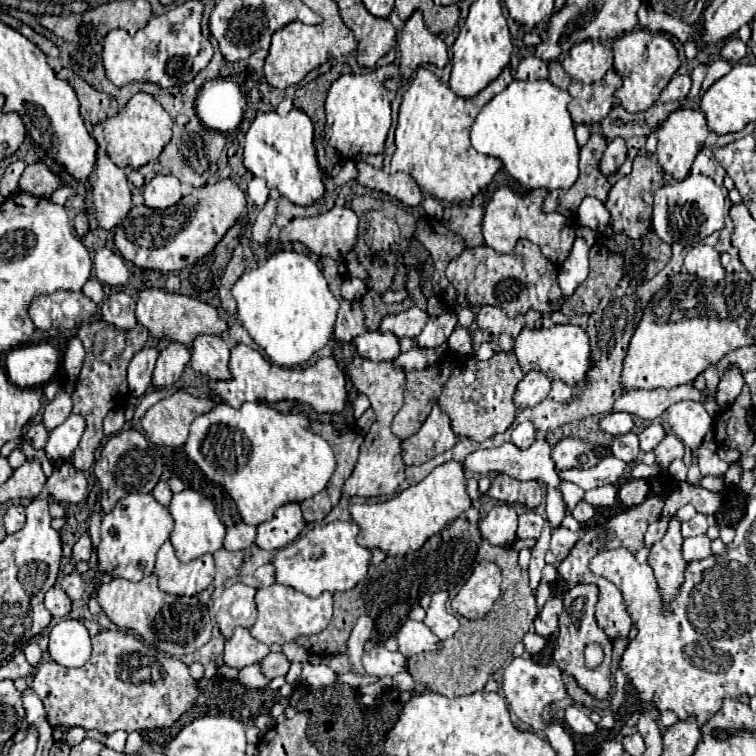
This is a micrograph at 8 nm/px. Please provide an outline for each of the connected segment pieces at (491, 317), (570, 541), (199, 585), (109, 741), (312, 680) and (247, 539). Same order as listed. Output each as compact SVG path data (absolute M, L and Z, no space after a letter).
M482 305L482 309L478 311L476 315L476 325L486 331L486 333L492 333L492 335L500 335L500 333L506 333L510 337L518 335L520 329L524 325L532 325L536 327L536 323L540 323L542 319L542 313L540 311L528 311L524 315L516 315L516 317L508 317L504 311L500 311L498 307L492 307L492 305Z
M556 527L552 533L552 541L550 541L550 551L554 553L554 557L558 561L566 559L566 555L570 553L570 549L574 547L574 543L578 541L578 533L564 529L564 527Z
M166 541L156 559L154 573L160 579L160 589L172 595L196 595L204 591L214 579L214 559L210 553L182 563L170 541Z
M89 731L89 737L96 739L107 747L114 749L117 752L124 751L124 745L126 742L128 734L124 731L116 731L110 734L108 737L104 737L98 733L98 731Z
M305 664L302 670L301 681L311 689L317 690L335 685L337 676L332 669L324 664L318 666Z
M236 523L226 531L224 537L224 547L228 551L238 551L238 549L246 549L254 543L256 537L256 527L246 525L246 523Z

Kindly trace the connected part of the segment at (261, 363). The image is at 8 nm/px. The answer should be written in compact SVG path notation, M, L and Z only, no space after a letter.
M238 343L230 351L230 379L226 381L208 381L212 393L216 393L230 407L242 407L246 401L266 401L276 403L282 399L300 401L312 405L318 413L338 413L346 403L346 379L338 369L332 357L322 357L308 367L280 367L264 359L256 349L250 349L244 343Z

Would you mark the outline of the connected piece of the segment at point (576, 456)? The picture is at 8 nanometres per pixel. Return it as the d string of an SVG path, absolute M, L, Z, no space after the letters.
M564 437L560 439L552 449L552 459L556 467L568 469L568 467L590 467L598 463L598 457L594 451L580 439L580 437Z

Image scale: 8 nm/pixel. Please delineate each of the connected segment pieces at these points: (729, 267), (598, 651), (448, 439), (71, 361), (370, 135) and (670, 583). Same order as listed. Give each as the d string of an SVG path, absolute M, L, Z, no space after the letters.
M733 247L729 250L728 253L723 253L720 257L724 269L726 269L728 273L734 273L744 270L744 266L738 256L738 250Z
M590 643L584 649L584 659L586 659L586 667L590 669L598 667L603 661L603 650L601 646Z
M440 405L432 407L432 413L420 427L420 431L402 441L404 463L406 465L422 465L438 453L448 451L460 441L460 437L452 431L452 423Z
M74 337L70 339L68 347L66 347L66 353L64 353L64 369L68 373L69 383L74 385L82 369L82 361L84 361L84 347L82 343Z
M342 75L336 79L326 97L326 141L342 153L344 159L356 159L360 155L376 155L384 151L386 133L392 125L388 89L370 75Z
M672 517L662 541L654 543L650 549L648 565L654 569L658 589L660 589L660 595L664 597L664 601L670 601L678 593L678 587L684 581L686 561L680 551L682 541L684 541L684 537L680 533L680 521L676 517Z

